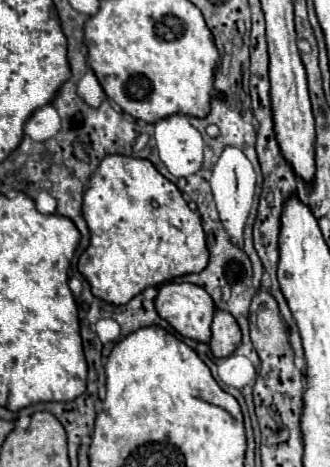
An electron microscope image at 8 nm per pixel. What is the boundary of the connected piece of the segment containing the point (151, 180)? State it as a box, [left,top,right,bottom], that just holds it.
[78,155,208,305]

